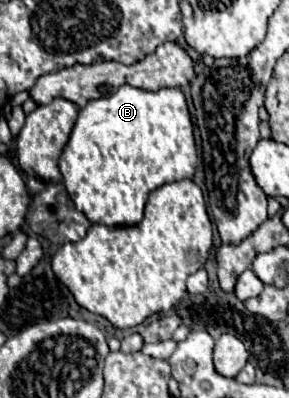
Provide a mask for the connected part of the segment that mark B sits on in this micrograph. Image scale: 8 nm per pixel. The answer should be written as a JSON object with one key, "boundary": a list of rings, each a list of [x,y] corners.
{"boundary":[[[121,85],[111,97],[89,101],[83,109],[79,109],[79,117],[59,159],[59,167],[67,193],[71,195],[75,207],[83,211],[91,223],[103,223],[111,227],[137,225],[141,221],[147,195],[153,189],[165,183],[193,179],[195,175],[197,147],[185,95],[181,89],[161,89],[151,93],[131,85]]]}

